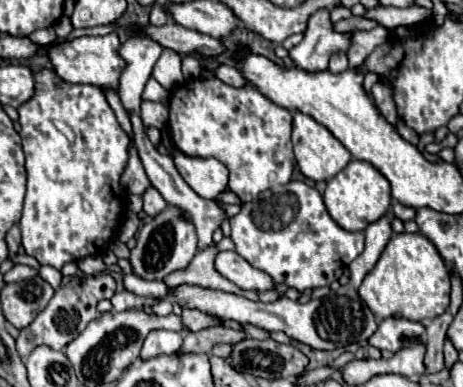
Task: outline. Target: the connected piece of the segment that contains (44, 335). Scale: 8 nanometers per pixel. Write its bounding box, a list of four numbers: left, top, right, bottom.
[16,273,116,359]

